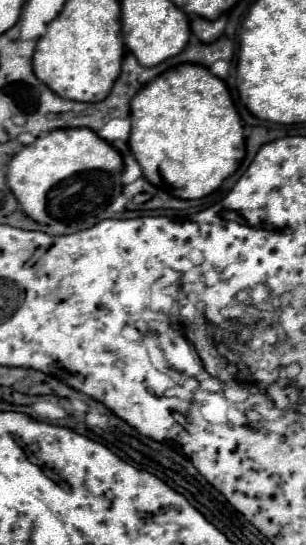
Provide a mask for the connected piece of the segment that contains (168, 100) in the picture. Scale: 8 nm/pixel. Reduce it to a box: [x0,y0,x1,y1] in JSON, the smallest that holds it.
[129,63,246,199]

